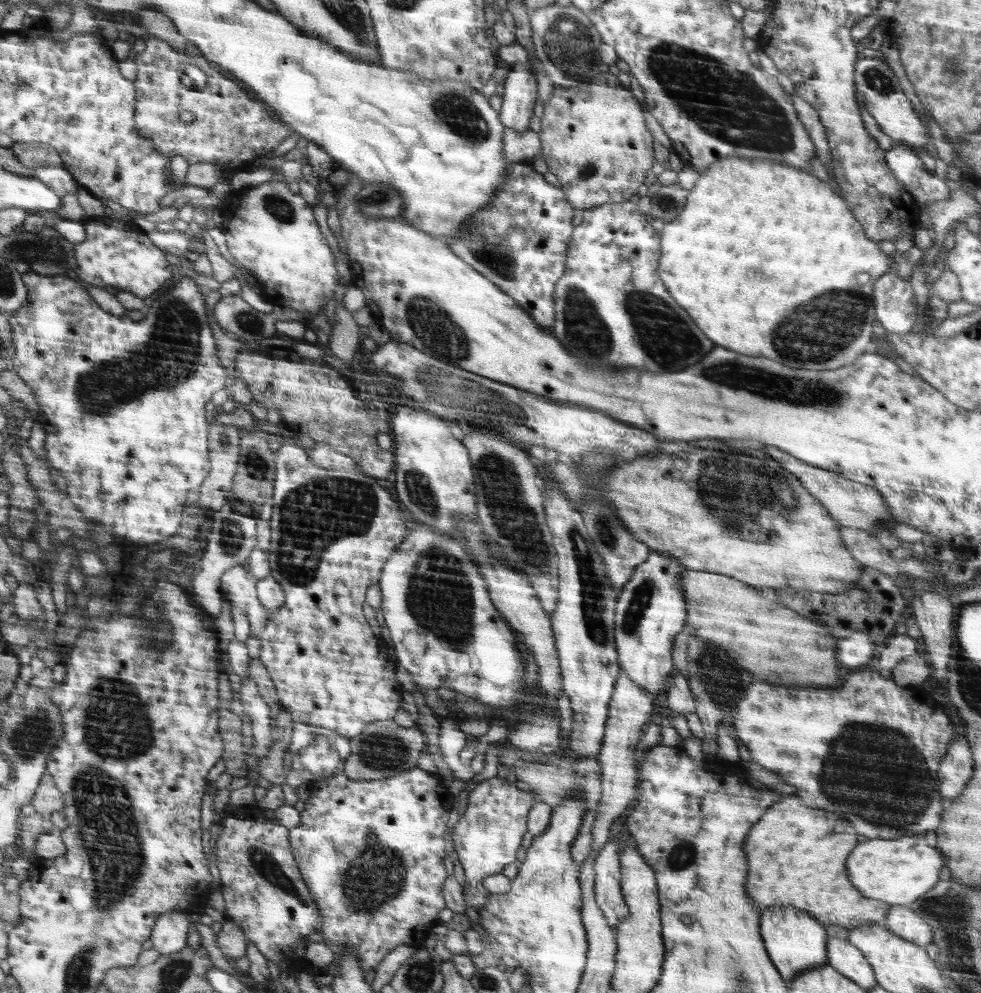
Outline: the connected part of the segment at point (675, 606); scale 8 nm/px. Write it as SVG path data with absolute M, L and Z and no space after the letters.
M649 551L647 559L639 564L622 587L615 606L615 643L618 651L618 665L630 681L640 685L650 693L655 704L661 701L669 688L672 671L672 645L676 634L686 630L686 601L681 589L681 574L686 570L675 558L664 556L659 552Z

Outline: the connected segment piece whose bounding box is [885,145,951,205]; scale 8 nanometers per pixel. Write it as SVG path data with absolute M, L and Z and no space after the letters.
M894 145L893 149L885 151L885 161L890 172L919 204L951 198L948 185L936 173L925 169L919 154L912 149Z

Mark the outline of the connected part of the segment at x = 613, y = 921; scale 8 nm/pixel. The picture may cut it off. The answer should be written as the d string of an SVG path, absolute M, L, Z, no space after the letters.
M616 839L611 841L595 860L595 895L606 920L615 932L615 926L628 916L629 910L620 888L621 864L619 854L621 846Z

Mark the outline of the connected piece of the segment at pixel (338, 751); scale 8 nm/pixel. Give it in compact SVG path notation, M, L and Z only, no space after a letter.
M292 717L292 728L294 734L288 747L292 756L292 769L287 772L285 783L289 784L292 789L297 789L302 783L314 785L322 777L343 773L344 761L351 753L349 738L323 727L299 722L298 718L294 717Z

